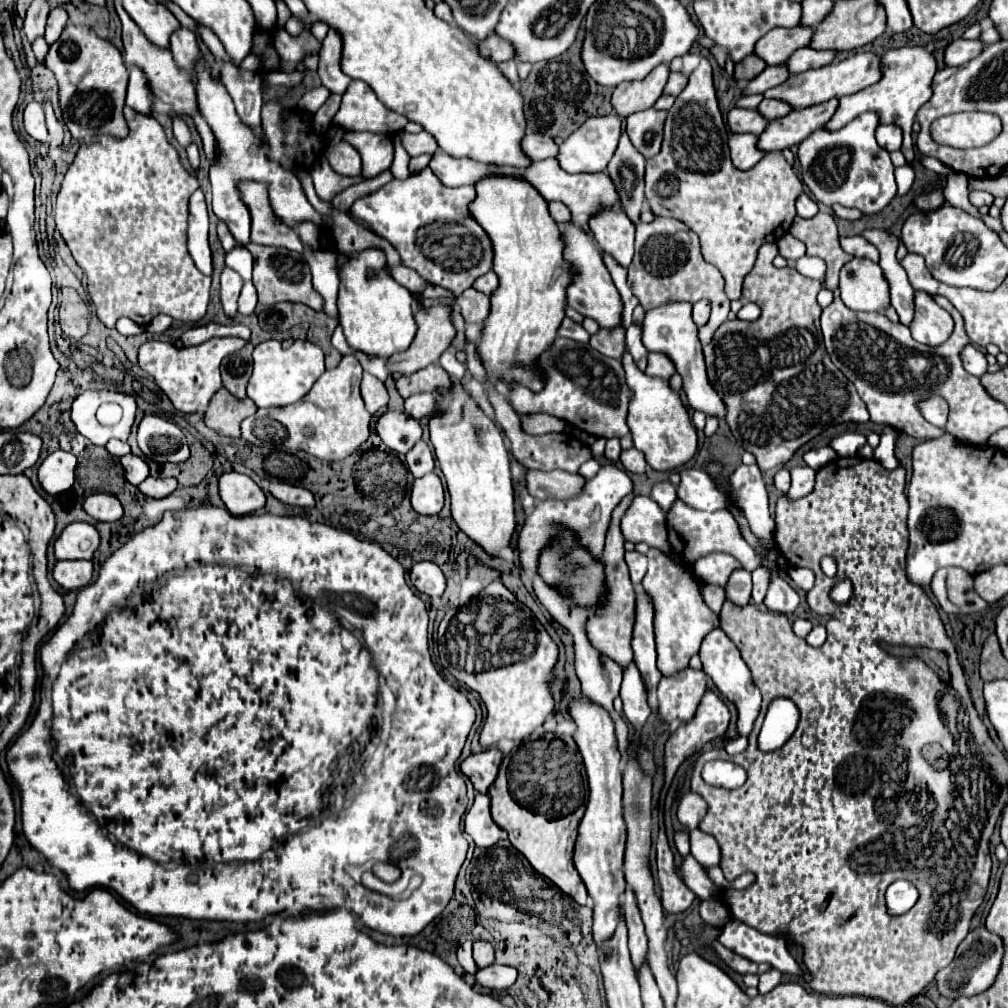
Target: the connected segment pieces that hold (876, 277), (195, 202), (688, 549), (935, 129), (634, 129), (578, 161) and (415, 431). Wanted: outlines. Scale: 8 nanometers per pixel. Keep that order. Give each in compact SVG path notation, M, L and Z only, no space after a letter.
M852 258L840 270L840 298L856 312L884 312L890 306L890 286L876 262Z
M196 190L190 198L190 216L188 216L188 252L196 268L210 276L212 274L212 256L208 246L208 210L202 190Z
M676 500L676 504L668 512L668 542L674 550L674 554L680 558L680 562L686 564L686 566L694 564L696 558L710 554L710 552L724 552L724 554L736 556L748 572L760 568L762 562L764 562L764 558L756 554L754 548L742 538L738 524L728 510L722 510L722 512L718 510L718 512L708 514L708 512L690 510L686 504Z
M966 112L938 118L932 126L932 138L954 148L976 148L992 142L1002 131L1002 122L994 114Z
M654 108L642 110L638 114L632 114L626 122L626 134L632 142L632 146L650 160L660 152L662 144L662 126L666 120L666 112L658 112Z
M616 114L608 116L592 116L588 118L574 134L570 134L562 144L556 154L556 160L562 170L566 172L586 172L586 174L596 174L604 172L620 138L620 124L622 120Z
M384 412L376 422L376 434L394 452L406 454L422 436L422 426L418 420L410 418L406 412Z

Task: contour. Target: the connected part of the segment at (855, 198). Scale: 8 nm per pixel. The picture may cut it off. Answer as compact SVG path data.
M860 114L852 122L848 122L844 128L836 132L828 130L816 130L812 132L804 142L798 146L798 160L802 166L802 180L808 186L808 190L814 194L814 198L826 206L846 206L846 208L858 208L862 214L872 216L882 212L892 198L896 196L896 180L894 180L894 164L890 162L890 154L876 144L874 130L878 126L876 114Z

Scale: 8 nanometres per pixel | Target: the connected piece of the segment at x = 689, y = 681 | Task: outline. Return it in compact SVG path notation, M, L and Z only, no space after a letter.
M686 668L670 678L662 678L658 684L658 718L670 722L674 718L690 722L694 718L698 702L706 692L706 674Z

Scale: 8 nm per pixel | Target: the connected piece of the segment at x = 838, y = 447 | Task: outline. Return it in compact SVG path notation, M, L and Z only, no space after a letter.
M844 432L830 440L830 448L836 452L836 456L854 456L858 446L862 446L864 442L866 442L866 438L862 434Z

